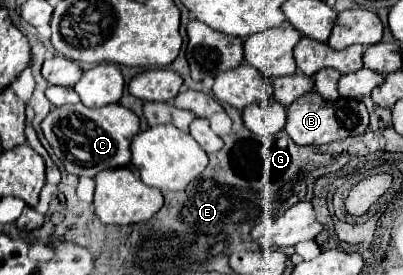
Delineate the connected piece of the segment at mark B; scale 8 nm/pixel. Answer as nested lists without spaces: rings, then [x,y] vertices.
[[[311,90],[287,108],[285,132],[291,136],[295,144],[321,146],[321,144],[329,144],[339,138],[359,136],[367,130],[367,124],[369,124],[369,116],[367,116],[367,108],[363,102],[353,100],[353,98],[339,98],[335,102],[327,102],[315,90]]]

